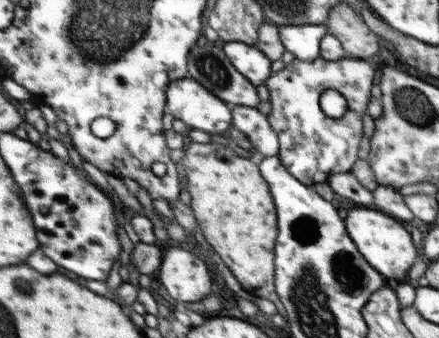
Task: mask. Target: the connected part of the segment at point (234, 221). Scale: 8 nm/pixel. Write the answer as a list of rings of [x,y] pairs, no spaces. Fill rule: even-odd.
[[[188,142],[183,157],[180,159],[181,167],[185,171],[185,185],[189,191],[189,205],[193,209],[193,215],[201,227],[201,233],[205,235],[205,241],[213,245],[213,251],[221,257],[221,261],[229,267],[233,277],[239,281],[239,285],[257,297],[263,297],[272,301],[277,309],[277,313],[285,319],[285,308],[279,301],[273,287],[274,267],[273,267],[273,241],[275,241],[275,209],[267,191],[265,181],[261,179],[257,167],[253,161],[247,158],[237,157],[227,146],[208,142],[195,143]]]

